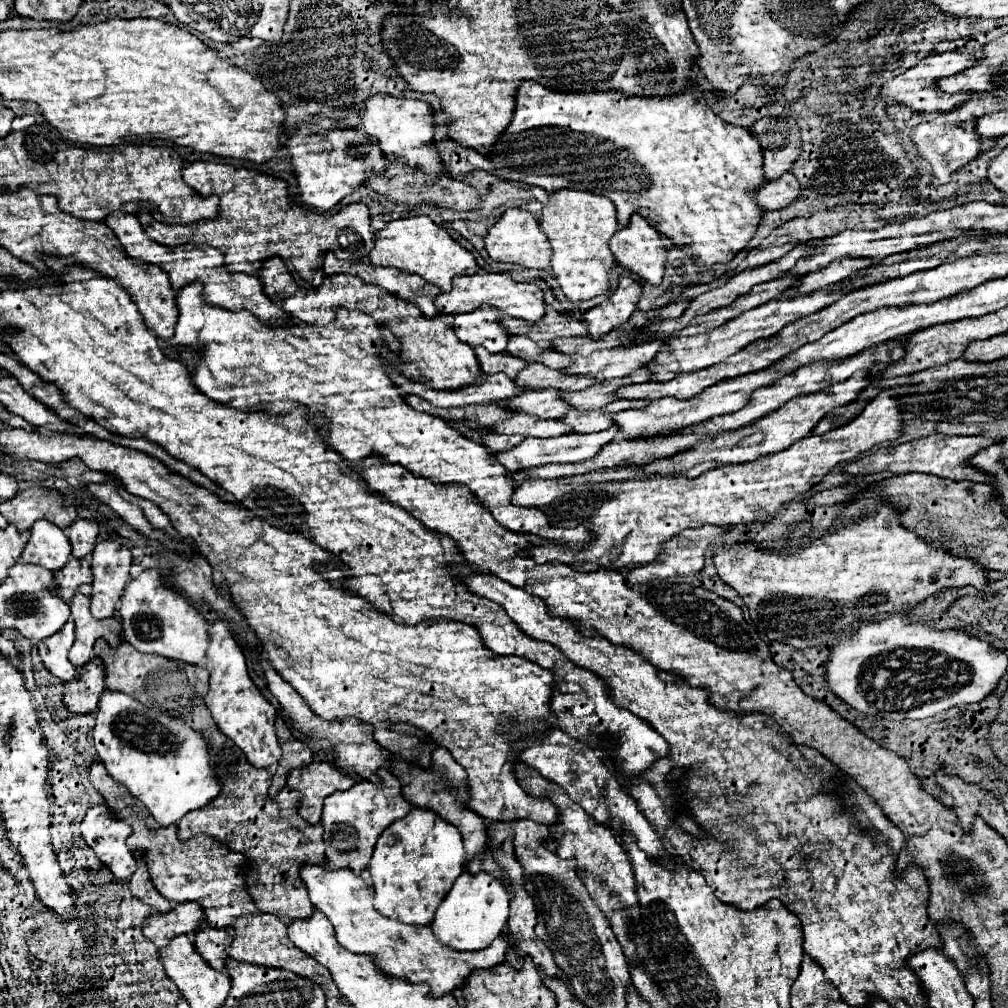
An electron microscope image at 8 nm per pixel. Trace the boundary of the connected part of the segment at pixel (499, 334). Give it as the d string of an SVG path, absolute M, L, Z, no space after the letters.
M477 312L455 316L455 334L469 346L485 346L489 352L505 352L509 334L501 324L477 318Z

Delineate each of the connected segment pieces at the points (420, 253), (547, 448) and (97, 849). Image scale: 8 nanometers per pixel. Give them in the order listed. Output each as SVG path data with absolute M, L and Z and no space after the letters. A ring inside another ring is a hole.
M409 216L389 222L383 230L373 234L375 248L369 252L369 262L373 266L395 266L399 270L407 270L413 274L419 274L427 282L439 286L443 292L449 292L451 280L455 274L473 274L477 272L477 264L471 260L467 250L461 248L443 226L437 226L427 216ZM467 254L467 256L461 256Z
M609 428L597 434L565 434L565 436L557 436L557 438L545 438L545 440L537 440L537 438L525 438L519 446L511 448L511 450L503 450L503 452L493 452L495 460L505 466L507 472L519 472L519 470L527 470L527 468L535 468L535 466L543 466L543 464L553 464L553 462L585 462L589 458L595 456L595 452L599 452L605 444L609 444L617 434L617 428Z
M105 804L87 810L81 822L81 836L115 878L127 880L135 872L135 858L125 844L131 836L131 826L117 820Z

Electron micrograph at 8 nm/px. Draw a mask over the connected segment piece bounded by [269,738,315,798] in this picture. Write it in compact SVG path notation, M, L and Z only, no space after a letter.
M291 738L287 742L281 742L281 750L283 750L283 756L277 764L277 770L275 770L271 788L269 788L271 798L275 798L287 786L287 776L293 768L301 768L301 766L311 764L313 756L315 756L315 752L305 742L295 740L295 738Z

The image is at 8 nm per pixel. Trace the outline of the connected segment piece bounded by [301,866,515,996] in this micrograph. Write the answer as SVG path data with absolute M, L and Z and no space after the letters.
M305 866L301 870L301 880L305 882L307 886L307 892L309 892L309 898L313 902L313 906L323 912L329 922L333 924L335 928L335 936L337 936L337 942L347 948L349 952L355 952L355 954L367 954L375 960L377 968L381 972L385 972L385 976L391 976L391 978L405 978L413 984L427 984L429 986L429 996L445 996L445 994L451 994L455 988L461 988L467 978L473 974L473 970L481 970L481 968L495 968L499 964L505 962L505 954L515 946L511 936L509 934L503 934L499 936L497 940L493 940L493 944L481 952L457 952L445 944L441 944L435 936L433 936L433 930L429 926L411 926L411 924L403 924L403 922L397 922L397 920L389 920L385 916L381 916L375 908L373 908L373 882L371 882L371 876L367 870L363 870L361 874L355 874L347 868L341 868L341 870L329 870L329 868L323 868L323 866Z

